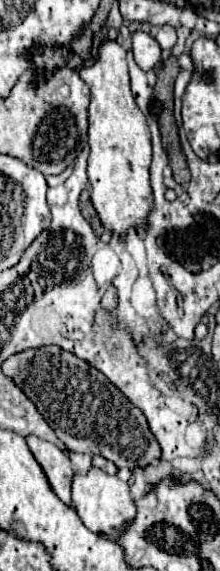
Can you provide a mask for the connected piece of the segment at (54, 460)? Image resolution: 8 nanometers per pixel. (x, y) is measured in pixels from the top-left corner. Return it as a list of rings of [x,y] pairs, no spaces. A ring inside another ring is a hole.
[[[36,436],[26,438],[30,452],[34,454],[36,462],[42,466],[52,492],[72,508],[72,498],[70,498],[70,486],[72,486],[72,468],[70,468],[70,458],[66,452],[56,448],[54,444],[40,440]]]

